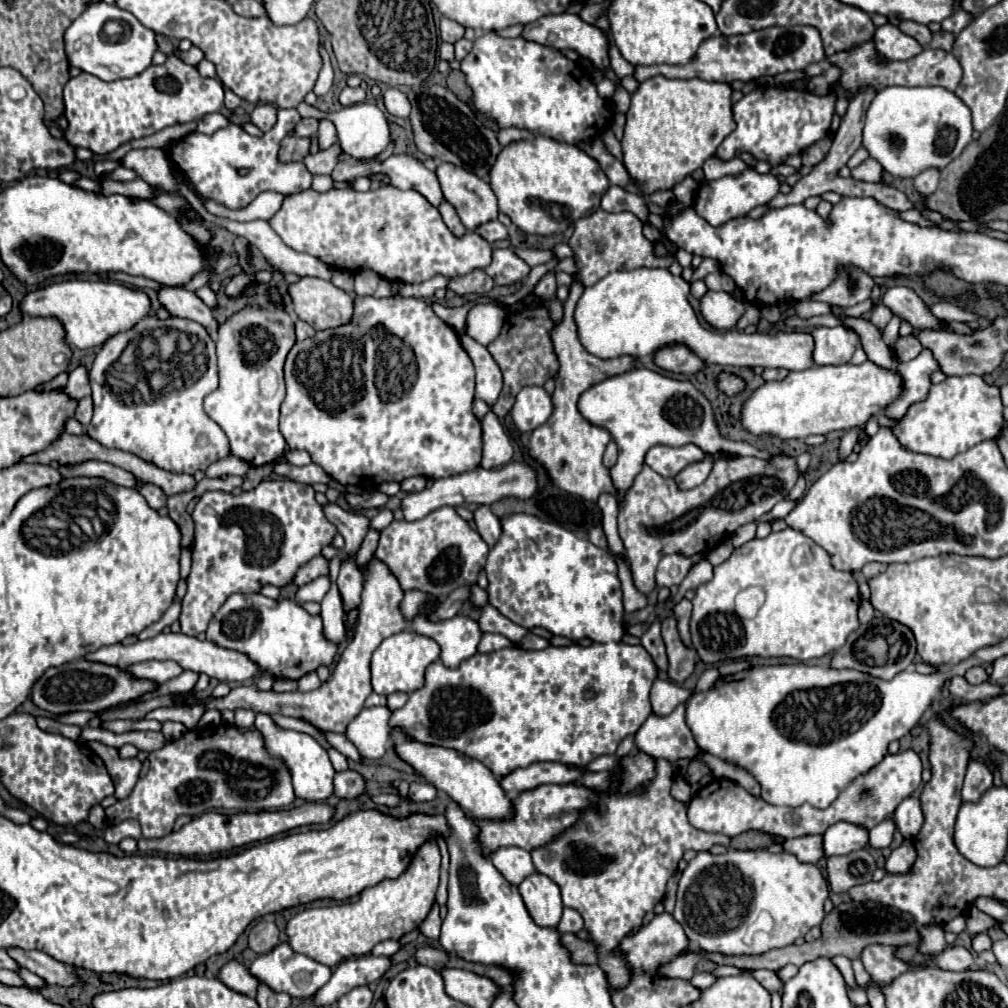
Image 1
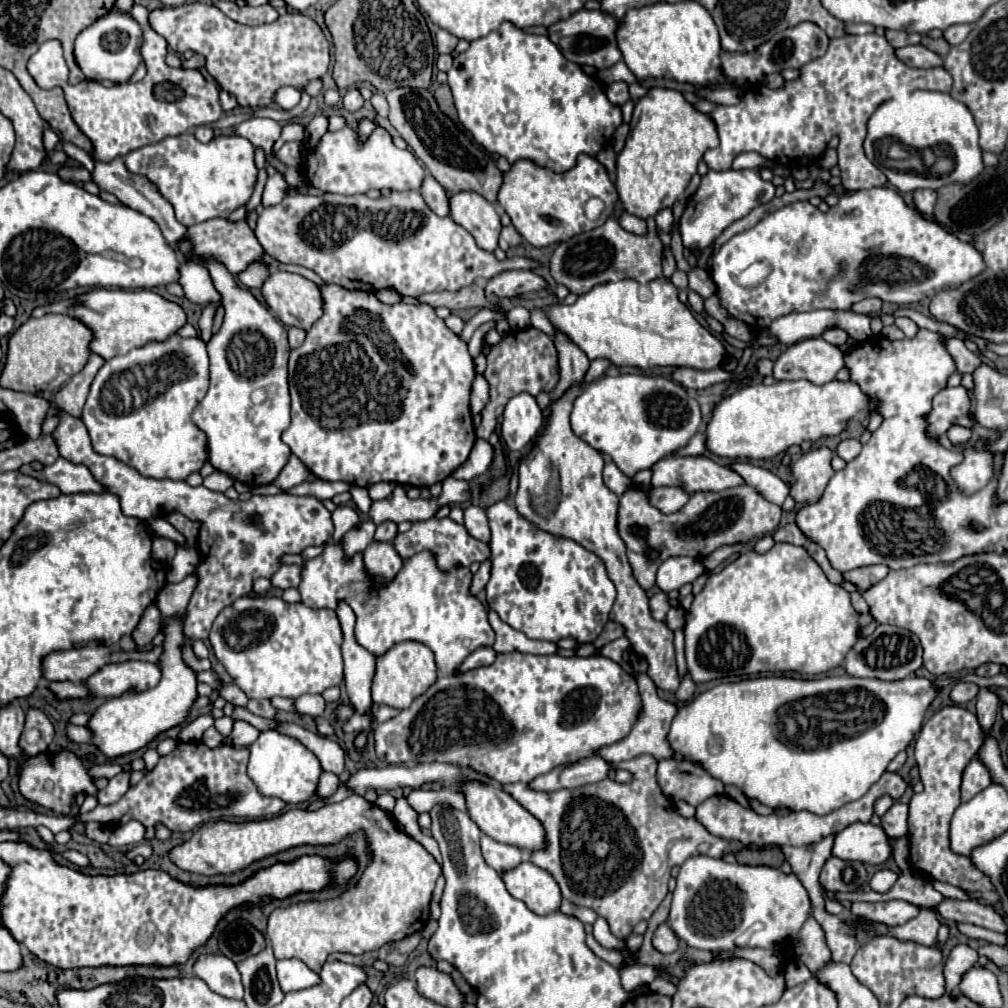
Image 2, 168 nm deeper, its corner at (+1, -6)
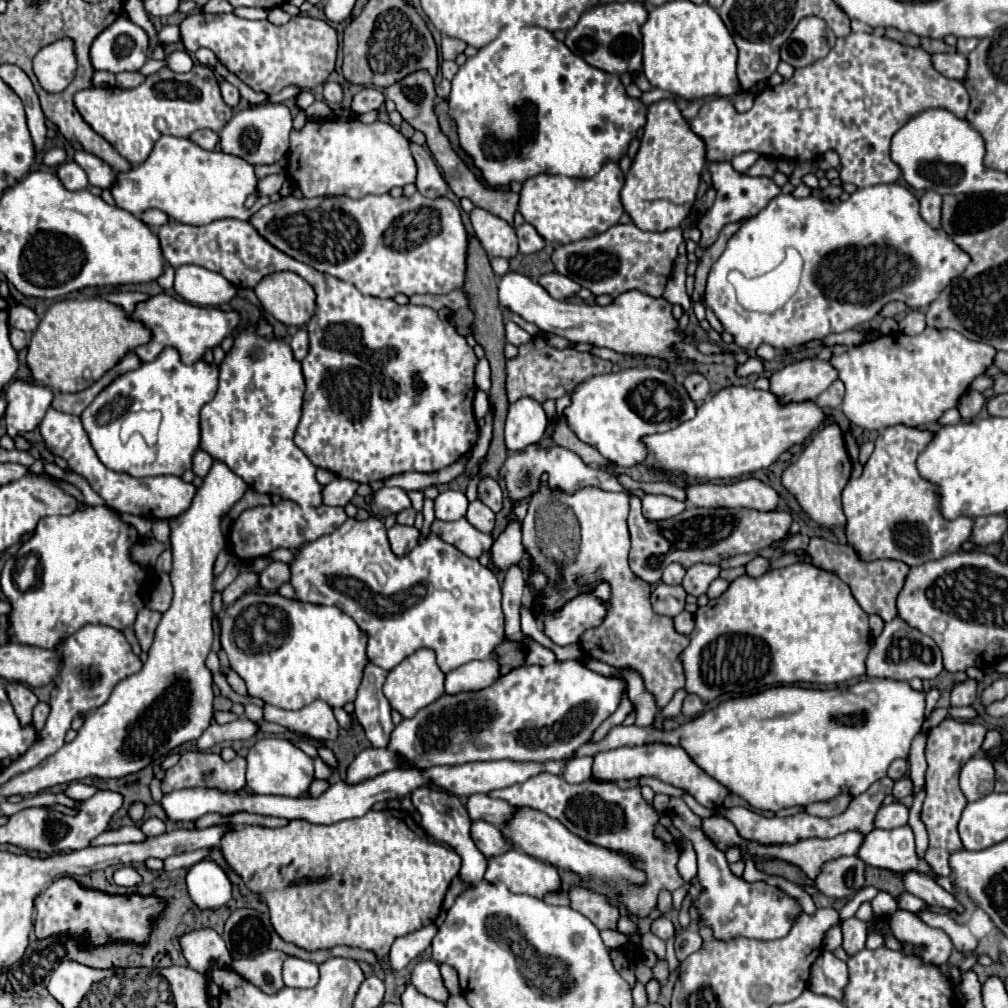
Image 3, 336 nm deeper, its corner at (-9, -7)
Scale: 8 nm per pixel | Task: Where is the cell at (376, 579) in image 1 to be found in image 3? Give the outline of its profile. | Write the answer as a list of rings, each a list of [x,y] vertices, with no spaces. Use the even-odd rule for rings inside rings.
[[[394,525],[388,529],[388,539],[390,539],[390,545],[392,545],[392,551],[396,555],[406,555],[410,553],[416,543],[418,543],[418,535],[420,531],[416,527],[408,527],[408,525]]]

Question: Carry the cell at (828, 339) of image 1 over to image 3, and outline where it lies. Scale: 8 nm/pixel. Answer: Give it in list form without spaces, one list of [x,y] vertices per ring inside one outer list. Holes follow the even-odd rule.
[[[802,359],[770,375],[770,393],[780,403],[804,403],[816,399],[838,379],[828,361]]]

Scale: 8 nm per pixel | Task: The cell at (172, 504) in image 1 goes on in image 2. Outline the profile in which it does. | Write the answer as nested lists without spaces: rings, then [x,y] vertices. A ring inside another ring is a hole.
[[[155,537],[152,541],[152,556],[160,564],[168,564],[176,554],[176,544],[164,537]]]

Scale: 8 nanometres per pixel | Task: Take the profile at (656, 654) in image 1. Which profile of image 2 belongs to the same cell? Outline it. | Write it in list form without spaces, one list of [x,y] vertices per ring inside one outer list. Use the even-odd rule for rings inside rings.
[[[658,592],[650,598],[650,614],[656,616],[656,620],[664,620],[664,614],[668,612],[668,596],[664,592]]]

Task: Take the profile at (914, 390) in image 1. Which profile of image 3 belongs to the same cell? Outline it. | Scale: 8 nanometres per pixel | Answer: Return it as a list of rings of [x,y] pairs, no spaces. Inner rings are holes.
[[[926,327],[916,337],[908,337],[904,333],[882,335],[874,341],[866,341],[862,345],[850,347],[840,355],[832,355],[828,361],[838,371],[838,379],[846,387],[842,411],[850,419],[850,423],[868,431],[882,431],[894,425],[926,427],[936,419],[940,419],[944,411],[956,407],[958,399],[964,395],[970,383],[992,365],[994,355],[996,355],[994,347],[986,343],[970,341],[958,331]]]

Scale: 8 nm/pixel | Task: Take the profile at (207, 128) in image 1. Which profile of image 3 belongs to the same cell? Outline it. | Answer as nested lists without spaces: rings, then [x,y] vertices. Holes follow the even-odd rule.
[[[200,129],[200,131],[194,131],[188,139],[192,139],[192,143],[204,147],[206,151],[214,151],[216,145],[218,145],[218,135],[214,131],[208,131],[208,129]]]

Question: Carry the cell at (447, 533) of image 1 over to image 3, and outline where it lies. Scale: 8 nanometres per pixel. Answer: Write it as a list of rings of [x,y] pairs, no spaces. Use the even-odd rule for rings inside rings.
[[[464,517],[458,521],[440,521],[436,519],[432,523],[432,531],[446,543],[452,543],[462,553],[466,553],[472,559],[478,559],[482,553],[490,551],[492,547],[492,535],[478,531],[472,527]]]

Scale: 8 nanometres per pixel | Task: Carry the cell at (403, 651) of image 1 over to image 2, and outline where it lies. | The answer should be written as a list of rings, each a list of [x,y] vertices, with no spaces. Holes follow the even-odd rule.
[[[400,642],[392,646],[386,654],[376,658],[376,672],[372,682],[372,700],[376,704],[386,704],[398,710],[410,706],[414,698],[426,692],[426,688],[436,680],[436,662],[434,652],[420,642]]]

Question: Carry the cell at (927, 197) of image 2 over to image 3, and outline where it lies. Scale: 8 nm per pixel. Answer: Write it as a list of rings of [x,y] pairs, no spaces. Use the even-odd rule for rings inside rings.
[[[926,191],[920,197],[920,215],[930,225],[940,229],[940,209],[942,209],[942,195],[936,191]]]

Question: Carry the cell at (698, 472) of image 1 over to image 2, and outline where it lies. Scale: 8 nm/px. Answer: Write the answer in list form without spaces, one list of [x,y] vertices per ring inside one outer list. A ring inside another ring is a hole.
[[[666,486],[666,488],[648,488],[650,494],[650,502],[660,508],[664,514],[676,512],[680,510],[688,500],[690,494],[686,494],[686,490],[682,490],[680,486]]]

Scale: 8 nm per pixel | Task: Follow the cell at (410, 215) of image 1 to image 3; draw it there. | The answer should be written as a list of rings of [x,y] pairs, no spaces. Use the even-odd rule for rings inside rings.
[[[418,191],[412,197],[392,195],[366,195],[362,199],[350,197],[314,197],[296,199],[282,197],[256,211],[248,223],[256,227],[260,237],[268,239],[278,251],[292,259],[310,265],[320,273],[328,273],[342,281],[350,281],[362,295],[394,297],[396,293],[416,295],[432,293],[444,295],[464,285],[468,231],[462,223],[460,209],[448,197],[428,199]]]

